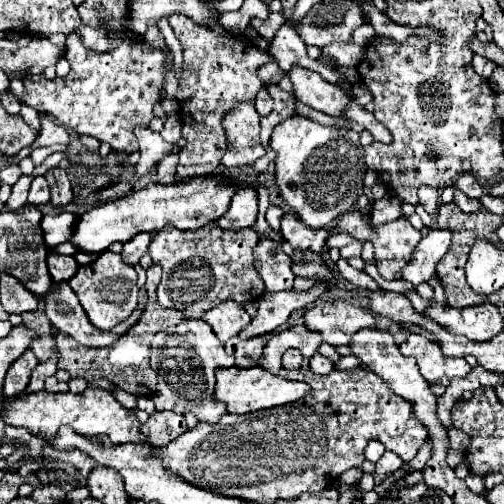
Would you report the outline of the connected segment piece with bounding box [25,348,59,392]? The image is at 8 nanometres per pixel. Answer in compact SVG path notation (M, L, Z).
M55 348L53 356L51 356L47 362L41 362L41 364L33 370L33 374L31 374L31 382L29 382L29 386L27 386L25 392L39 392L39 390L43 390L43 382L45 382L45 378L55 376L55 372L59 370L57 360L59 360L59 352L57 352L57 348Z

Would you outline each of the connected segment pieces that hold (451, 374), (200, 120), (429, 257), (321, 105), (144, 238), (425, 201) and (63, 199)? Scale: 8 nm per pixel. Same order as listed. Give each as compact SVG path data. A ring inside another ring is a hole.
M409 334L399 346L403 356L413 356L417 360L419 372L423 378L433 384L439 378L465 378L471 372L471 366L463 358L443 356L439 344L429 342L421 334Z
M183 14L169 16L169 24L183 48L183 76L179 80L175 100L179 102L179 116L183 124L181 136L187 144L179 150L175 170L175 180L179 182L183 178L213 174L219 168L223 152L227 150L227 136L221 126L223 116L241 102L255 102L259 88L265 86L257 76L257 70L275 58L269 52L259 52L255 42L247 36L217 34L207 26L195 24Z
M441 228L431 230L421 240L421 244L417 244L417 248L413 250L409 264L401 272L401 278L415 284L415 286L421 282L427 282L435 274L437 262L449 250L449 244L451 244L451 232L449 230L441 230Z
M293 66L289 78L295 88L295 96L313 110L319 110L327 116L345 118L345 108L349 104L347 92L339 86L325 82L317 72Z
M137 234L133 240L125 242L123 246L123 252L121 252L121 258L123 262L127 262L129 266L137 266L141 256L147 252L149 248L149 242L151 242L151 236L149 234Z
M421 186L419 188L419 204L425 208L427 214L435 216L439 206L441 206L441 198L439 198L439 190L431 188L431 186Z
M55 170L55 184L51 186L51 200L49 204L55 208L67 206L73 202L73 190L71 182L67 180L67 174L63 170Z

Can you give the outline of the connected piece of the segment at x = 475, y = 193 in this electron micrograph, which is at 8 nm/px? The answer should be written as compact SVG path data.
M463 174L463 176L459 176L459 178L455 180L455 186L457 186L463 194L467 194L469 198L479 198L481 192L483 192L481 184L479 184L471 174Z

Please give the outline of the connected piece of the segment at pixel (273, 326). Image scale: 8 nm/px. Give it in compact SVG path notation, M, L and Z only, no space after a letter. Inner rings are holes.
M317 284L311 290L297 292L297 290L287 290L287 292L275 292L275 294L263 294L259 298L259 310L251 324L239 332L241 338L255 338L261 334L277 332L289 318L289 314L297 308L305 308L307 304L319 300L327 292L327 284Z

